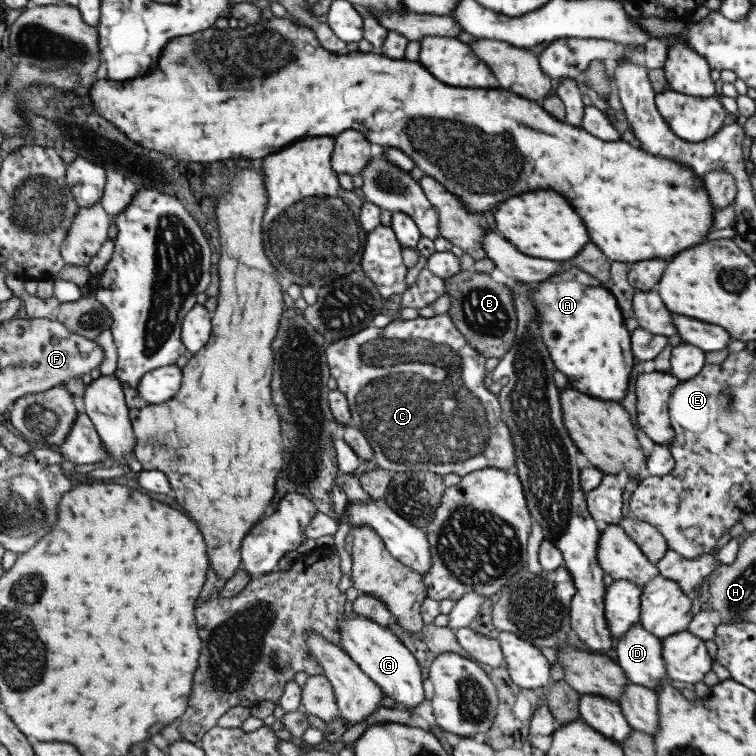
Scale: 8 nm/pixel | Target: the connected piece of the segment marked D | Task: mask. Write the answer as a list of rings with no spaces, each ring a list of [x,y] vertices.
[[[638,623],[615,642],[615,663],[631,683],[645,686],[657,694],[661,690],[658,679],[665,678],[660,647],[660,639],[646,632]]]

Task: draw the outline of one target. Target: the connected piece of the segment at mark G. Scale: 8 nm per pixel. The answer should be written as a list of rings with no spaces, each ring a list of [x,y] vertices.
[[[353,612],[351,616],[342,615],[342,618],[338,619],[338,630],[341,634],[339,645],[346,656],[355,662],[361,672],[367,675],[387,698],[394,700],[396,707],[405,706],[407,710],[413,710],[425,700],[418,663],[392,633]]]

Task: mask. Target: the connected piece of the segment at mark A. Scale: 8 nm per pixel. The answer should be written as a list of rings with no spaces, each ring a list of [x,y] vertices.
[[[559,262],[559,265],[561,265],[559,272],[553,274],[553,276],[547,277],[545,282],[541,282],[541,286],[537,285],[537,292],[535,292],[537,313],[539,313],[537,325],[539,325],[539,331],[541,331],[541,341],[545,343],[545,348],[549,353],[549,358],[553,361],[554,367],[559,370],[561,374],[565,375],[569,388],[577,390],[581,392],[581,394],[585,394],[591,398],[597,398],[597,400],[603,402],[620,402],[623,396],[625,396],[629,384],[629,374],[631,374],[631,368],[633,368],[635,360],[633,360],[633,355],[631,354],[629,332],[625,329],[624,318],[621,316],[617,301],[606,286],[602,286],[599,281],[590,277],[587,273],[581,272],[574,264],[570,262]]]

